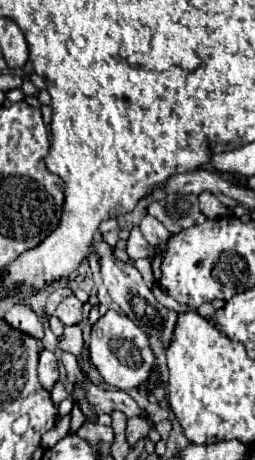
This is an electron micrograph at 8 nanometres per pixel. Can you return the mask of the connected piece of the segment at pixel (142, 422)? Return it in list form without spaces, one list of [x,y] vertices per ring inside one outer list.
[[[136,416],[136,418],[130,418],[130,420],[128,420],[126,438],[128,438],[128,442],[130,442],[130,444],[134,444],[134,442],[138,442],[138,440],[146,438],[146,436],[148,436],[148,432],[150,432],[150,424],[148,424],[148,420],[146,420],[146,418]]]

